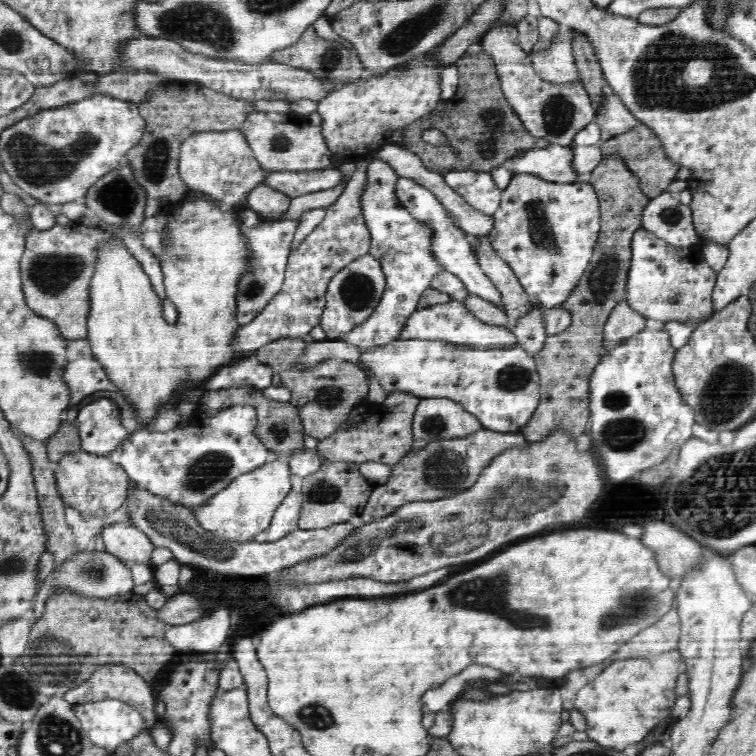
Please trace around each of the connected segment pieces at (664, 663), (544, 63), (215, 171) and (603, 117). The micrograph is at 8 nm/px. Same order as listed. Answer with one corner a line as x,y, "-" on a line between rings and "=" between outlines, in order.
652,656
652,658
630,658
610,664
594,682
583,686
573,698
573,706
586,718
587,734
605,748
622,751
630,744
644,740
656,724
671,716
676,702
676,684
685,665
680,656
=
562,28
551,40
545,51
531,54
534,69
538,75
552,84
574,84
578,78
578,65
574,64
572,53
574,31
=
204,129
181,144
178,174
190,190
206,192
227,206
246,207
246,198
254,187
264,184
266,169
256,160
247,138
238,129
=
603,76
602,79
604,79
604,92
602,93
605,94
605,96
603,97
605,98
605,100
603,101
603,104
600,106
600,110
595,112
595,122
597,122
598,126
600,127
601,140
607,140
608,137
628,132
628,130
634,128
634,126
639,122
639,120
626,108
626,106
624,106
622,100
618,98
617,92
615,92
615,90
612,90
610,86
608,86
608,83
605,82
605,78
603,78

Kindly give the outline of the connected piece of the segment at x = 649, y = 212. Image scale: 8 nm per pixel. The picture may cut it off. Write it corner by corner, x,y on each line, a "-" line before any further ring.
663,192
651,198
644,208
642,228
678,248
698,244
692,211
680,202
679,192

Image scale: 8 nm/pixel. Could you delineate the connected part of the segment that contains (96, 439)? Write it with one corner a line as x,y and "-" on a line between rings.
101,397
83,406
77,415
81,449
107,455
130,436
120,423
120,411
112,399

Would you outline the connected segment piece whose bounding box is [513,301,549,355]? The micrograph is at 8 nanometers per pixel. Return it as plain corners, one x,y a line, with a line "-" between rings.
532,301
532,310
524,316
520,316
513,332
517,344
533,355
544,348
546,340
549,338
542,320
543,310
542,306

